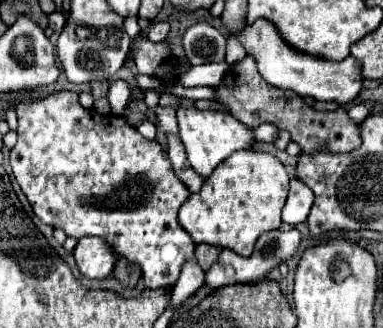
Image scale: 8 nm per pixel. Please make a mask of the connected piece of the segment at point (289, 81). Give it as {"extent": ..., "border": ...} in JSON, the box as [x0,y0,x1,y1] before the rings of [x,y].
{"extent":[236,19,364,107],"border":[[[258,19],[254,25],[246,25],[244,33],[238,33],[236,37],[246,47],[246,53],[256,57],[256,65],[262,77],[280,89],[292,89],[302,97],[308,95],[318,101],[334,101],[340,107],[344,107],[346,103],[352,103],[362,91],[364,77],[362,77],[360,63],[354,57],[346,57],[344,61],[336,63],[336,61],[300,53],[290,45],[286,45],[278,35],[276,27],[264,19]]]}

